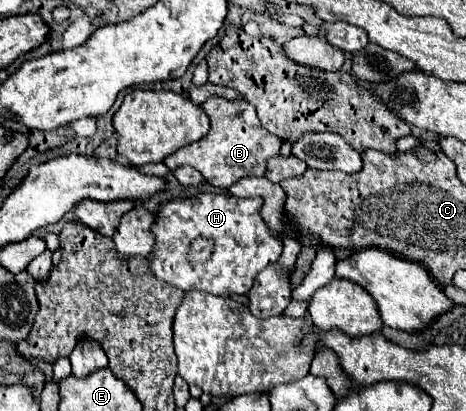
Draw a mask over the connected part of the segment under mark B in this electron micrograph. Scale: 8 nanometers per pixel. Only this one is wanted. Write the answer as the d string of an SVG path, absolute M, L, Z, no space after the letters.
M211 96L207 98L201 108L211 120L211 130L205 138L199 142L193 142L185 146L183 150L173 152L171 156L165 158L165 164L169 170L175 170L179 166L193 166L197 168L205 180L221 190L227 190L235 182L247 176L263 176L267 168L267 160L271 156L279 154L281 140L277 136L271 136L259 122L255 108L249 102L243 100L227 100L221 96Z

